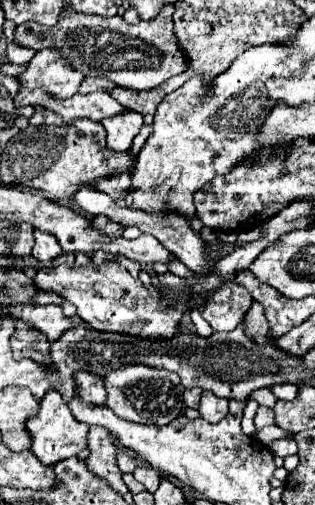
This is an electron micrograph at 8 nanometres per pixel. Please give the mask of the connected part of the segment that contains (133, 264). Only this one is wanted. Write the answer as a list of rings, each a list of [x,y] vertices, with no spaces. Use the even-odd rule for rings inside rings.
[[[111,255],[111,259],[115,259],[117,263],[123,265],[135,279],[139,277],[139,271],[141,271],[141,263],[137,263],[137,261],[131,261],[131,259],[127,259],[127,257],[123,257],[123,255]]]

